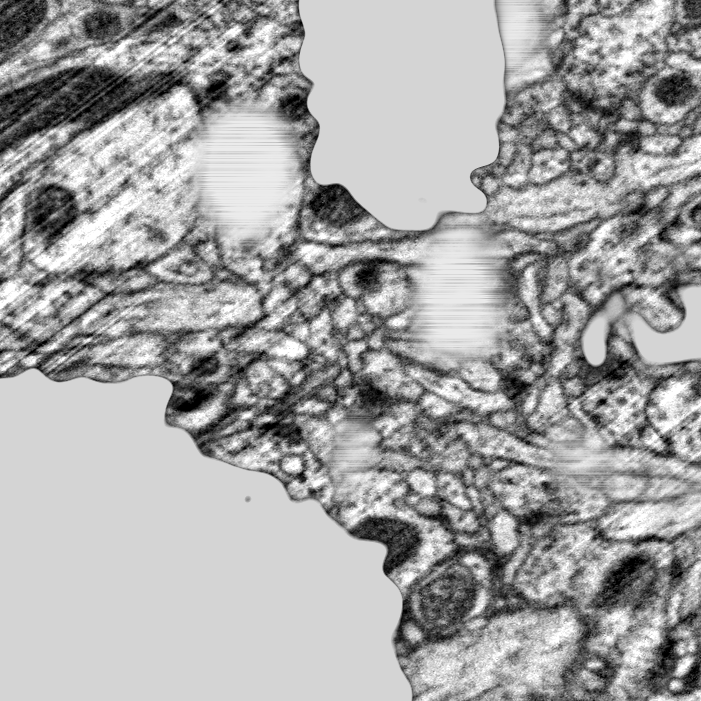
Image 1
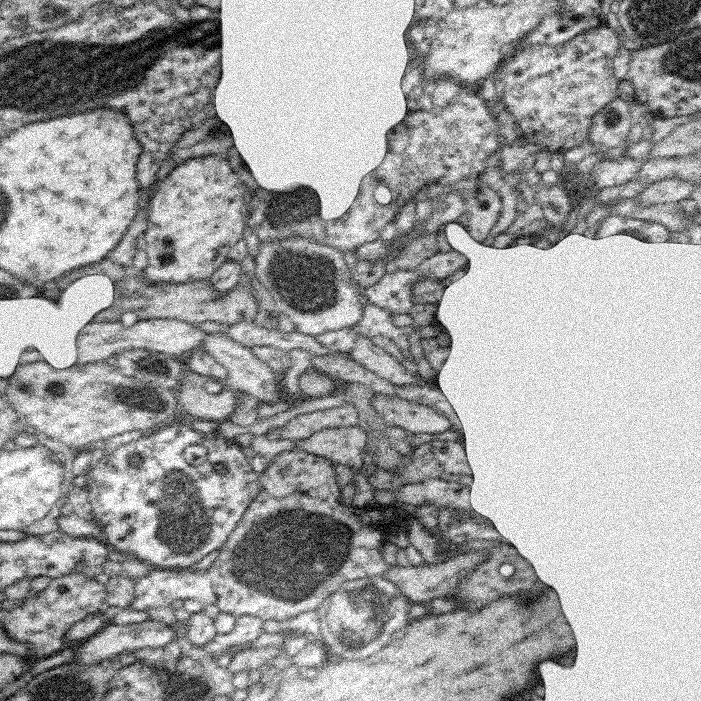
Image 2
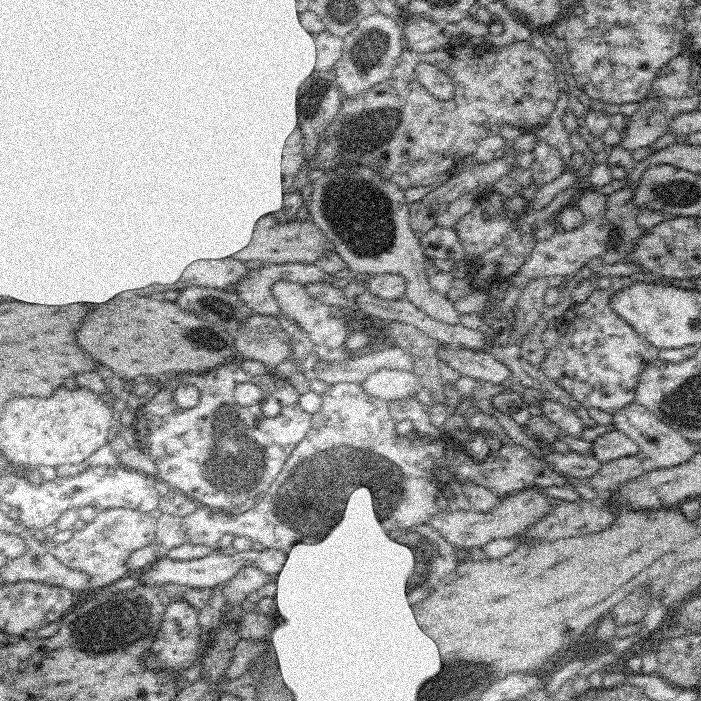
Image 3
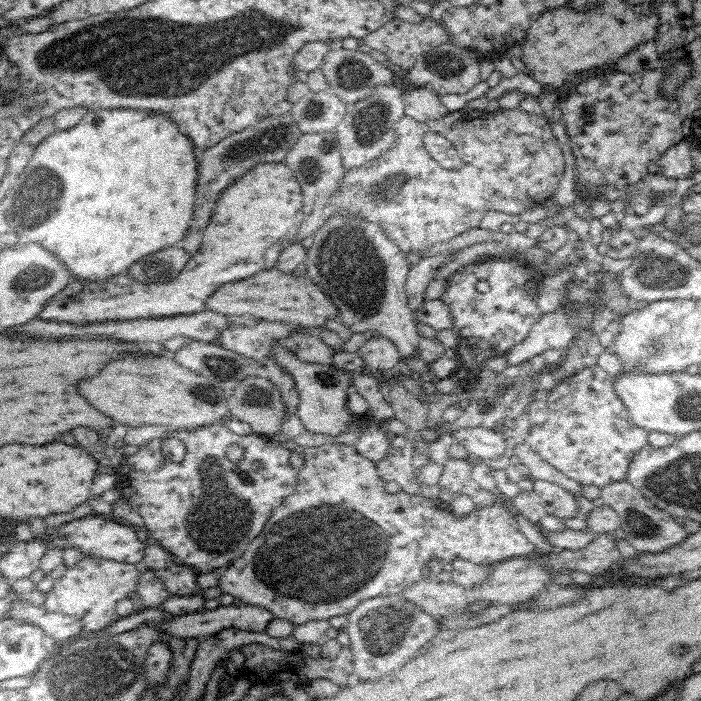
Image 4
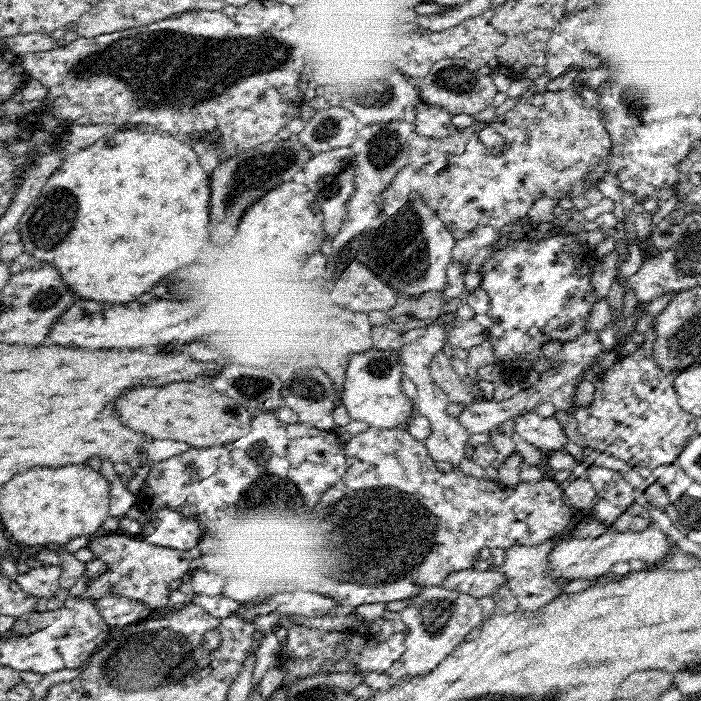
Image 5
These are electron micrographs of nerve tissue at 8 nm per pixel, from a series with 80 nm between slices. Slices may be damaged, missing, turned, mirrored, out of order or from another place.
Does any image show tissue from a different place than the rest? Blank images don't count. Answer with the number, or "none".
none

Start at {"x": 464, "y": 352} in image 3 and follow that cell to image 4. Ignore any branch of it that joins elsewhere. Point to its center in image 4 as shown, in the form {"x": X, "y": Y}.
{"x": 480, "y": 442}

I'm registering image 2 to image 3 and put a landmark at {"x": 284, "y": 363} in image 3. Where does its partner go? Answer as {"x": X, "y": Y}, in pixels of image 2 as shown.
{"x": 230, "y": 423}

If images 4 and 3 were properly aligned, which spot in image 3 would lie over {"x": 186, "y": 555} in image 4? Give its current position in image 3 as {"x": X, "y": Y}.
{"x": 203, "y": 500}

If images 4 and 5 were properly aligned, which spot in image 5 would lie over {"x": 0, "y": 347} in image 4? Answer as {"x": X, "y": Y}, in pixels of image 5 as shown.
{"x": 20, "y": 366}

